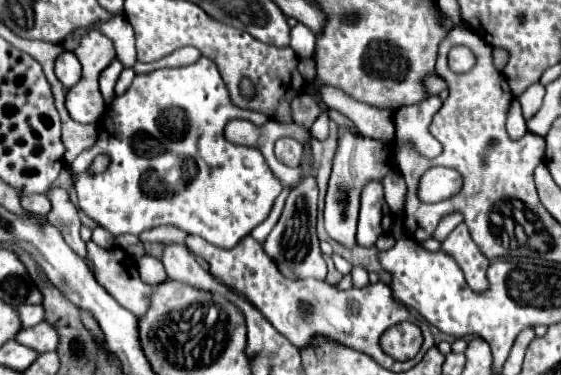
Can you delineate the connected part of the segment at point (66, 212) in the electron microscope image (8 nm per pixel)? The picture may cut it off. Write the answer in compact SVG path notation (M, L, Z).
M49 188L47 198L51 200L51 212L47 214L49 224L53 224L63 234L67 246L73 252L77 252L79 256L85 258L85 254L87 254L85 242L79 236L81 222L79 222L77 208L69 200L69 194L63 188Z

